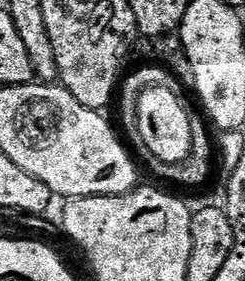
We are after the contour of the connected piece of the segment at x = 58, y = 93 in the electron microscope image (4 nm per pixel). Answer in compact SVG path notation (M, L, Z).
M53 84L53 170L33 170L30 175L35 176L35 180L43 180L43 184L47 184L54 196L61 197L62 194L62 199L65 200L94 198L97 194L129 194L137 189L137 166L133 163L128 148L121 143L120 136L113 131L112 124L105 116L100 110L92 110L79 104L79 100L75 100L75 96L71 96L71 92L66 90L64 85Z

